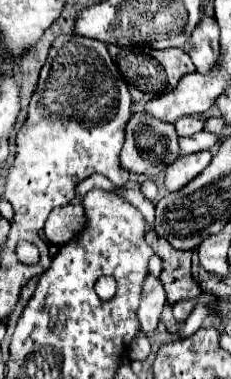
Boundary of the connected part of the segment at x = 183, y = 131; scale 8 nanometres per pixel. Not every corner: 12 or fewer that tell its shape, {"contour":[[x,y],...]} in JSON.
{"contour":[[183,117],[175,123],[179,137],[203,131],[205,119]]}

